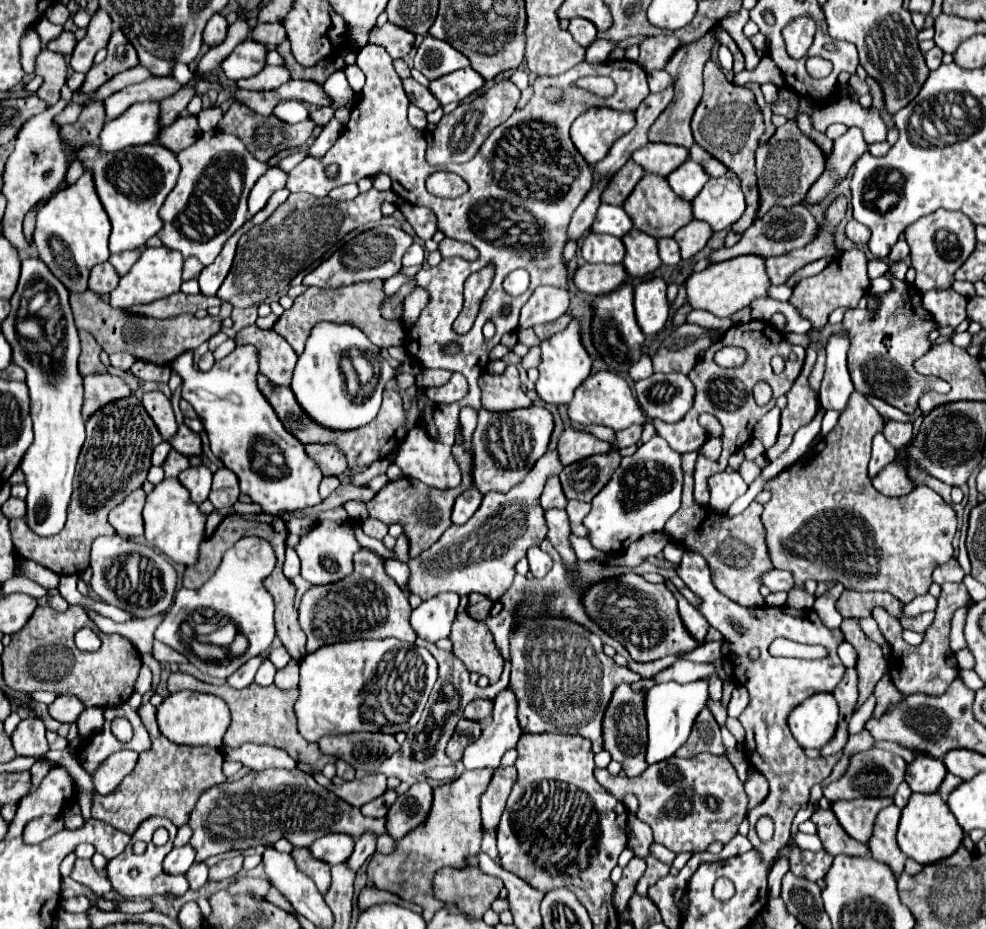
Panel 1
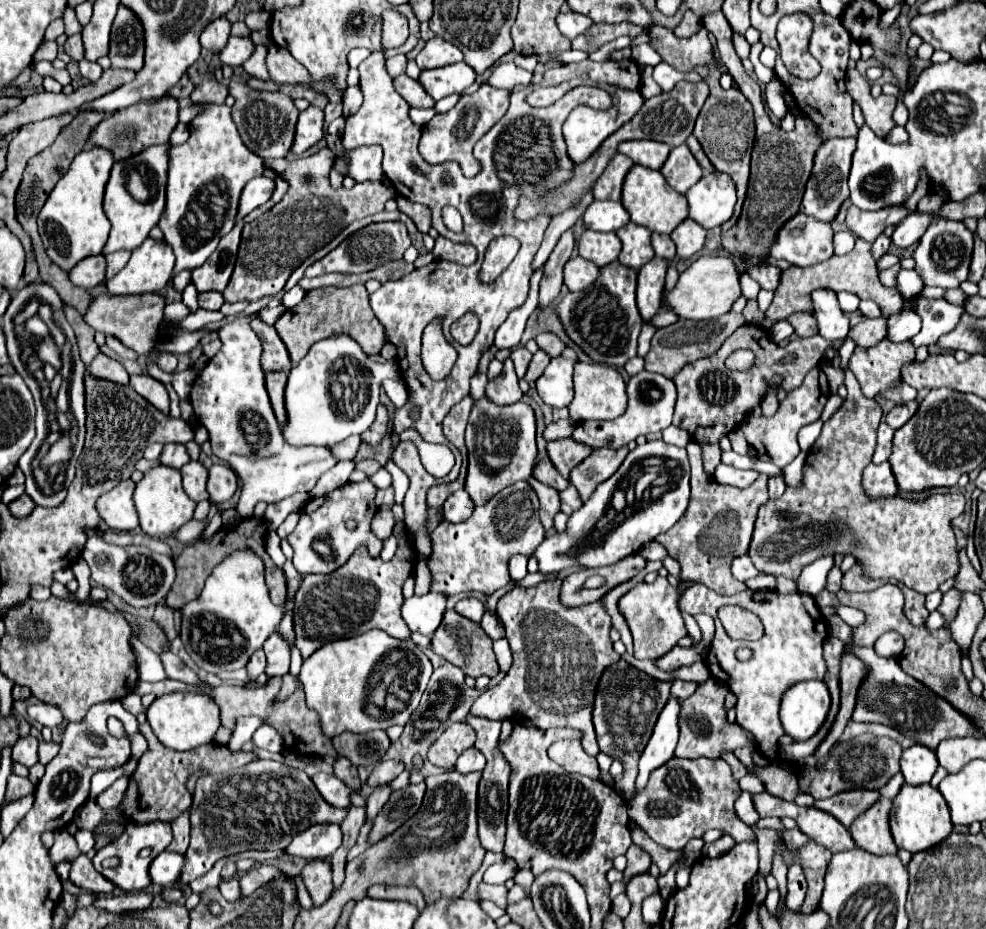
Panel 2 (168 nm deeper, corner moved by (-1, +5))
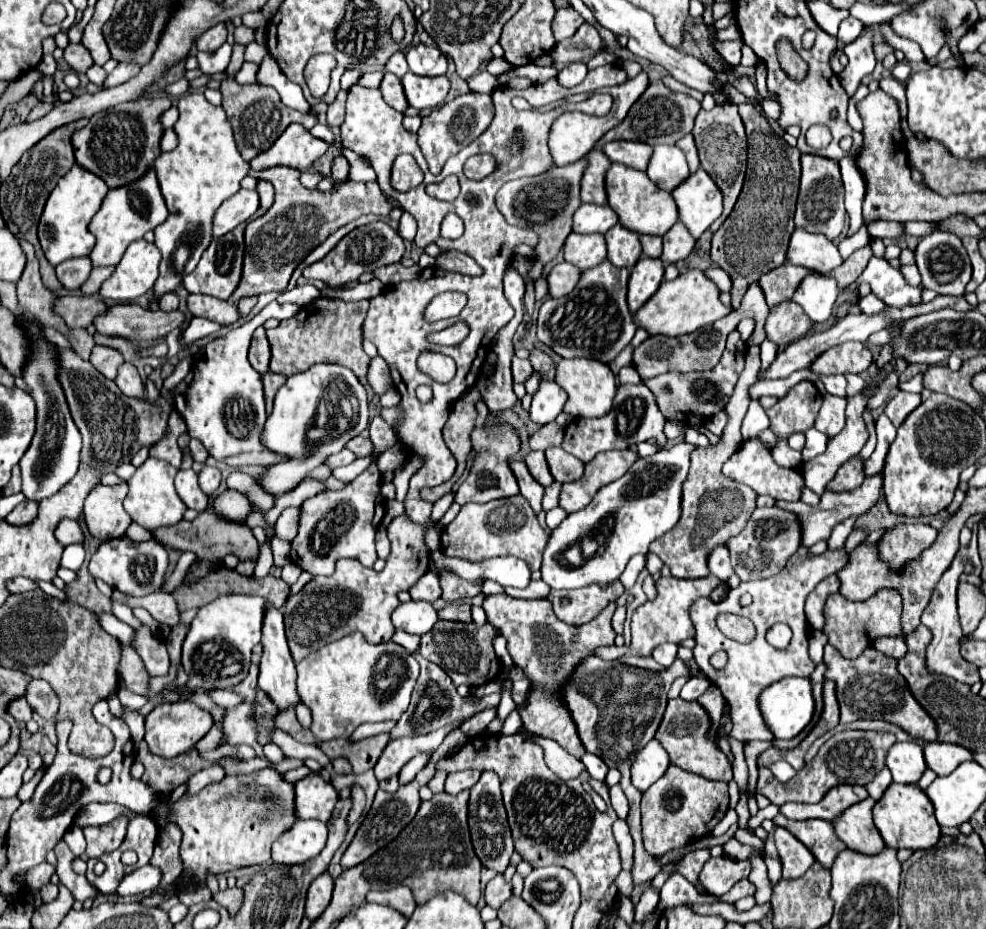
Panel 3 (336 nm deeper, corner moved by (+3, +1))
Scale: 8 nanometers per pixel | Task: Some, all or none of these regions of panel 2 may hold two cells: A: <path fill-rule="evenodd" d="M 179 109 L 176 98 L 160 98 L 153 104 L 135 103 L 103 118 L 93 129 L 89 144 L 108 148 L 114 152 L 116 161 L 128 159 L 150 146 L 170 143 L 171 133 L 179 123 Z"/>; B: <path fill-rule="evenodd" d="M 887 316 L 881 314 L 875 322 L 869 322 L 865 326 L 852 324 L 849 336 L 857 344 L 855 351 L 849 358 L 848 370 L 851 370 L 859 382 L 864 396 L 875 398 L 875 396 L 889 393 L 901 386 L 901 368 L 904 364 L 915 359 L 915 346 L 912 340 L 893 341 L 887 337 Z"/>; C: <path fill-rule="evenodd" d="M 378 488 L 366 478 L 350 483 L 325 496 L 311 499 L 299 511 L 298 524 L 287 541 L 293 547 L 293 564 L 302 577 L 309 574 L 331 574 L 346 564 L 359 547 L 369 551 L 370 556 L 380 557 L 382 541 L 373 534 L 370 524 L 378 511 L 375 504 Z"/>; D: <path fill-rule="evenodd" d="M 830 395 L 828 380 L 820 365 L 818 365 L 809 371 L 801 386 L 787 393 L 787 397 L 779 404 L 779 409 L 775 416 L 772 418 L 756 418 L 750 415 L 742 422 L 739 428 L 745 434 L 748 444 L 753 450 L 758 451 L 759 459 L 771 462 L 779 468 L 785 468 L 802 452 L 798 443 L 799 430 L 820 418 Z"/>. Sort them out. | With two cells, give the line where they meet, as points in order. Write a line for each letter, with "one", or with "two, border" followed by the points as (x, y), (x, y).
A: one
B: two, border (886, 337), (875, 345), (857, 347)
C: one
D: one

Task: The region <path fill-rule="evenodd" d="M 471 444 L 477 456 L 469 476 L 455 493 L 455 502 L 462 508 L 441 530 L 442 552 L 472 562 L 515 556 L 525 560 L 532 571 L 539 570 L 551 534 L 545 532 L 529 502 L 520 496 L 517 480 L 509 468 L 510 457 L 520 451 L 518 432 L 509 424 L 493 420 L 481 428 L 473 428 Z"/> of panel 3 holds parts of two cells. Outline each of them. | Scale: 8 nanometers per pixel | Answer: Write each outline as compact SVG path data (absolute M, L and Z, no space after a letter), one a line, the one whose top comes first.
M493 420L481 428L473 428L471 444L472 449L477 452L477 456L472 468L470 468L469 476L455 493L455 502L462 507L469 503L483 504L491 500L520 495L517 480L508 464L510 457L520 451L518 432L509 424L498 423L498 421Z
M520 495L483 504L465 504L455 519L441 530L442 552L446 556L455 556L472 562L515 556L525 560L532 571L539 570L551 534L545 532L537 518L529 502Z

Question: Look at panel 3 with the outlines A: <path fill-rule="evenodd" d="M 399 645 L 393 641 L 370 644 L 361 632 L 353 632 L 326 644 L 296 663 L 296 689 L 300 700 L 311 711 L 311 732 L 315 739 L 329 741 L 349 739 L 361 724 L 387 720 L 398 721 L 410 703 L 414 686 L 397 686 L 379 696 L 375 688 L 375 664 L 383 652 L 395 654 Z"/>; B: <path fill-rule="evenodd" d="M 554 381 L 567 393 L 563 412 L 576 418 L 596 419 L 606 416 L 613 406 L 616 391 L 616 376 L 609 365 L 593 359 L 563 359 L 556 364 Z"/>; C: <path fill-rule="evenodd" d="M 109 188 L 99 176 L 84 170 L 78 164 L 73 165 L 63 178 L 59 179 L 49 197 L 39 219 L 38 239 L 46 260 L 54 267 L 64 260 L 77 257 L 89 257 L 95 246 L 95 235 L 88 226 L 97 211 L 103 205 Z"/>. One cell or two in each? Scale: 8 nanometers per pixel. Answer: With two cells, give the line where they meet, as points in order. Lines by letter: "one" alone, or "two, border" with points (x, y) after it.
A: one
B: one
C: one

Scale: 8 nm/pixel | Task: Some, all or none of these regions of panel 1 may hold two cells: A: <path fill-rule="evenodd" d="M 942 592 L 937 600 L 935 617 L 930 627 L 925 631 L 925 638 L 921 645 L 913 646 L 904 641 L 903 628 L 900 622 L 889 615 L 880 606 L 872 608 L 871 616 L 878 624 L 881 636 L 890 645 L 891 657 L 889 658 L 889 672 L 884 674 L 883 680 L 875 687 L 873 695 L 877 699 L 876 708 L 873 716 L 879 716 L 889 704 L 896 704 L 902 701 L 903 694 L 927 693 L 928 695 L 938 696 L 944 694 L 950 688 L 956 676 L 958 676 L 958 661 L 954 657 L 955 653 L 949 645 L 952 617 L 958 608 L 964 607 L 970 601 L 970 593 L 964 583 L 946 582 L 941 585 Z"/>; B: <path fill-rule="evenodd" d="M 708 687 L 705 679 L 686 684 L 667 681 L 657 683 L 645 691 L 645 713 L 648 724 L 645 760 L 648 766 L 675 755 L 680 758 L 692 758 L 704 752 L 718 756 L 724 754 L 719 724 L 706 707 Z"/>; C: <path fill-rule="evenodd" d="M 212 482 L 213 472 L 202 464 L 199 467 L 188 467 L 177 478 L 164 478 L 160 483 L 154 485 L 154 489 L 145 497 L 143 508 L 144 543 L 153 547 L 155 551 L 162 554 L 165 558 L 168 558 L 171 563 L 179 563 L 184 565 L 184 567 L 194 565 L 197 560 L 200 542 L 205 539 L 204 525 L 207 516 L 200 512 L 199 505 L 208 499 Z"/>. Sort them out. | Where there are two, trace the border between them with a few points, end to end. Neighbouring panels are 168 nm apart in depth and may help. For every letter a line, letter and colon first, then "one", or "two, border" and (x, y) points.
A: two, border (888, 673), (891, 682), (903, 693)
B: two, border (706, 707), (695, 717), (687, 738), (675, 751), (676, 754)
C: two, border (177, 477), (179, 482), (189, 492), (189, 496), (198, 505)

